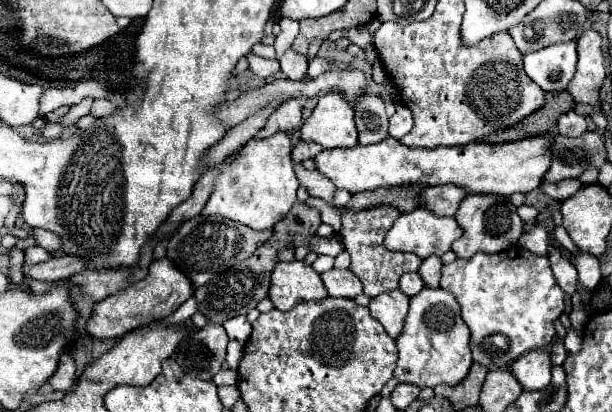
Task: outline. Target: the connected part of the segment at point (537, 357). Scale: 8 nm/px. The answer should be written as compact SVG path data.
M530 350L510 364L512 374L518 378L524 390L540 390L550 384L550 352L548 350Z

